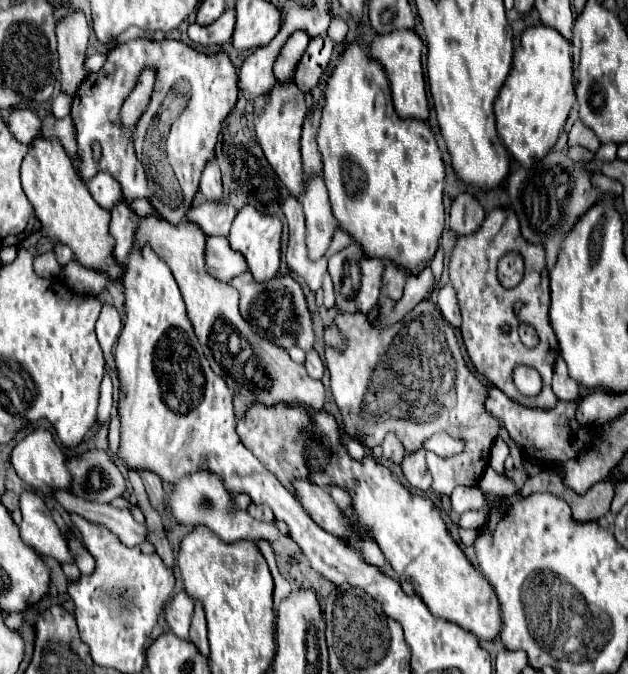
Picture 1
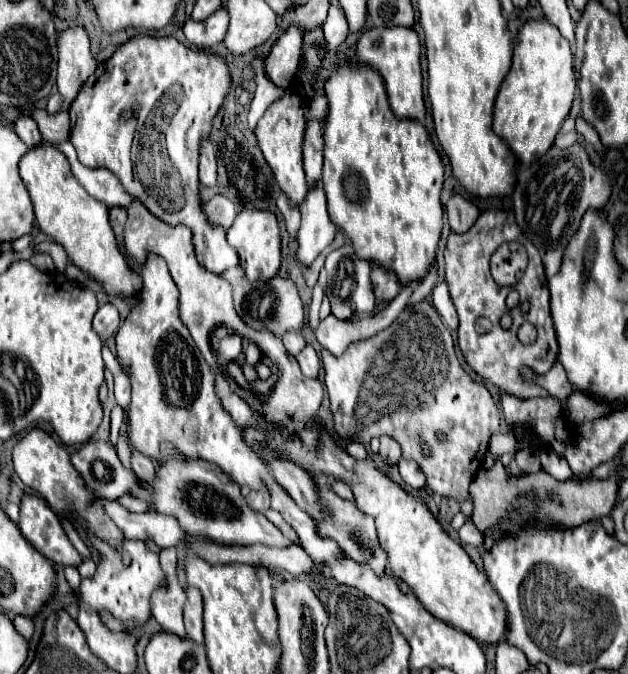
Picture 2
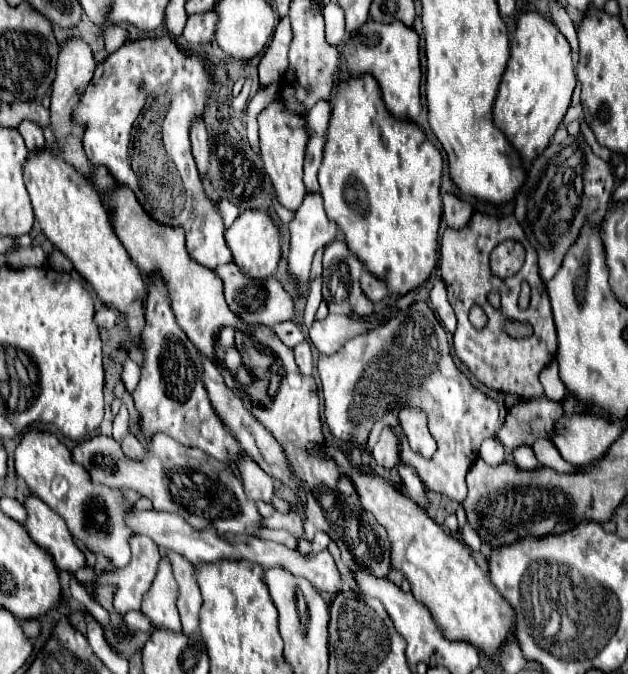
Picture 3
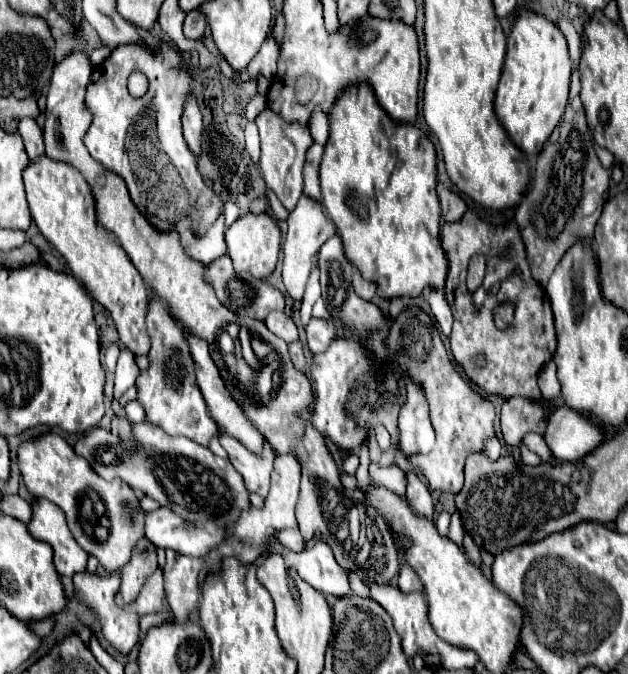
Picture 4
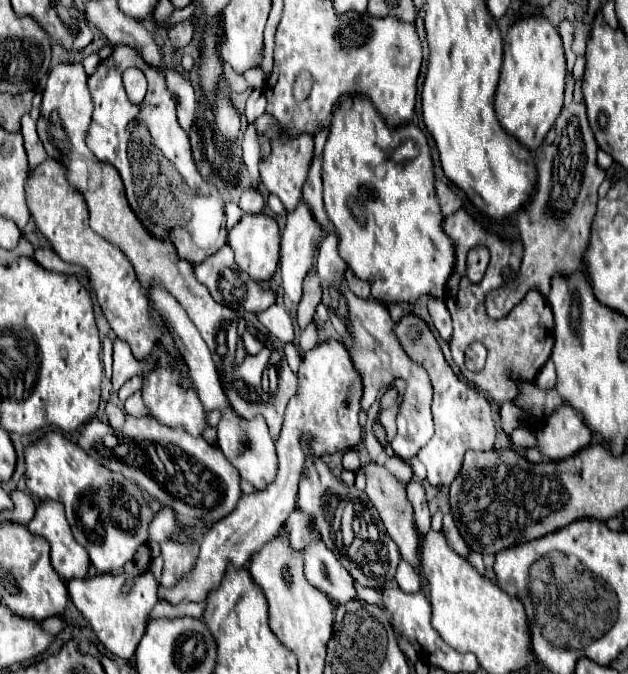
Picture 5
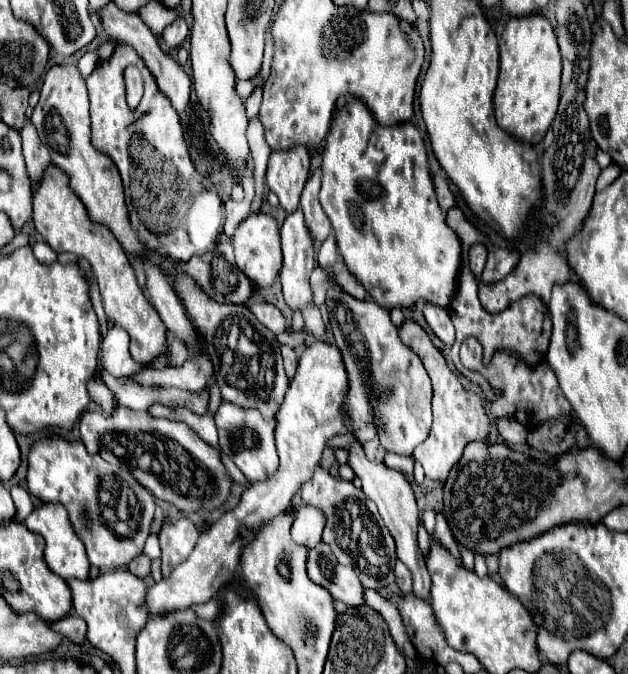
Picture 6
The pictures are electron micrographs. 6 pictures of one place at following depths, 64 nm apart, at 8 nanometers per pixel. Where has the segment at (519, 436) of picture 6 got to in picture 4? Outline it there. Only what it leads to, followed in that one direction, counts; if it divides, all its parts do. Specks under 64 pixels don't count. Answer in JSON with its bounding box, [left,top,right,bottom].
[522,434,552,462]

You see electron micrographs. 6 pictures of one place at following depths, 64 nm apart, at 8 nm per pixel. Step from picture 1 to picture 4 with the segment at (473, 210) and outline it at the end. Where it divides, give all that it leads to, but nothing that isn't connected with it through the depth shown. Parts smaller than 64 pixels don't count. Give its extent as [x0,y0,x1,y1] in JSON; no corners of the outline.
[440,188,466,222]

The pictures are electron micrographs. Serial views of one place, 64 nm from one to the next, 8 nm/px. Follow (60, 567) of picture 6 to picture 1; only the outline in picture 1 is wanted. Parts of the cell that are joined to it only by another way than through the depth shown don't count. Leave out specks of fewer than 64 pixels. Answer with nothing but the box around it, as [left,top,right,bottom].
[20,490,74,564]

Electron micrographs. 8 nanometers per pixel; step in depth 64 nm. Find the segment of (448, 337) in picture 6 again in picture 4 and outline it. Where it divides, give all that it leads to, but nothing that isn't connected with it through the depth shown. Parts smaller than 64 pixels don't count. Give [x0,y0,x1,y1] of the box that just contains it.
[428,290,454,336]

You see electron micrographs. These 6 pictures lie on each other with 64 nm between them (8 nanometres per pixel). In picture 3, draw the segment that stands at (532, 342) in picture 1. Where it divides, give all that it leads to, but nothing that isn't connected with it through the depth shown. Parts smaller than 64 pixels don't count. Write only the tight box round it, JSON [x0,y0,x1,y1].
[504,322,533,338]

